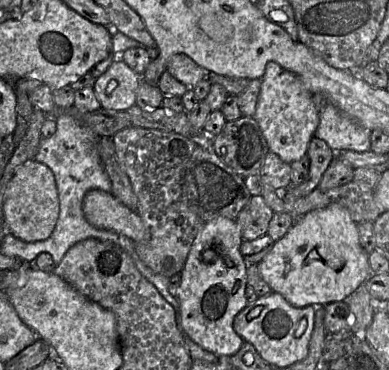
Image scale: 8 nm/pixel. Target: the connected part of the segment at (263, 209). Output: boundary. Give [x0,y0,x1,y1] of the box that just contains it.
[236,196,274,241]

